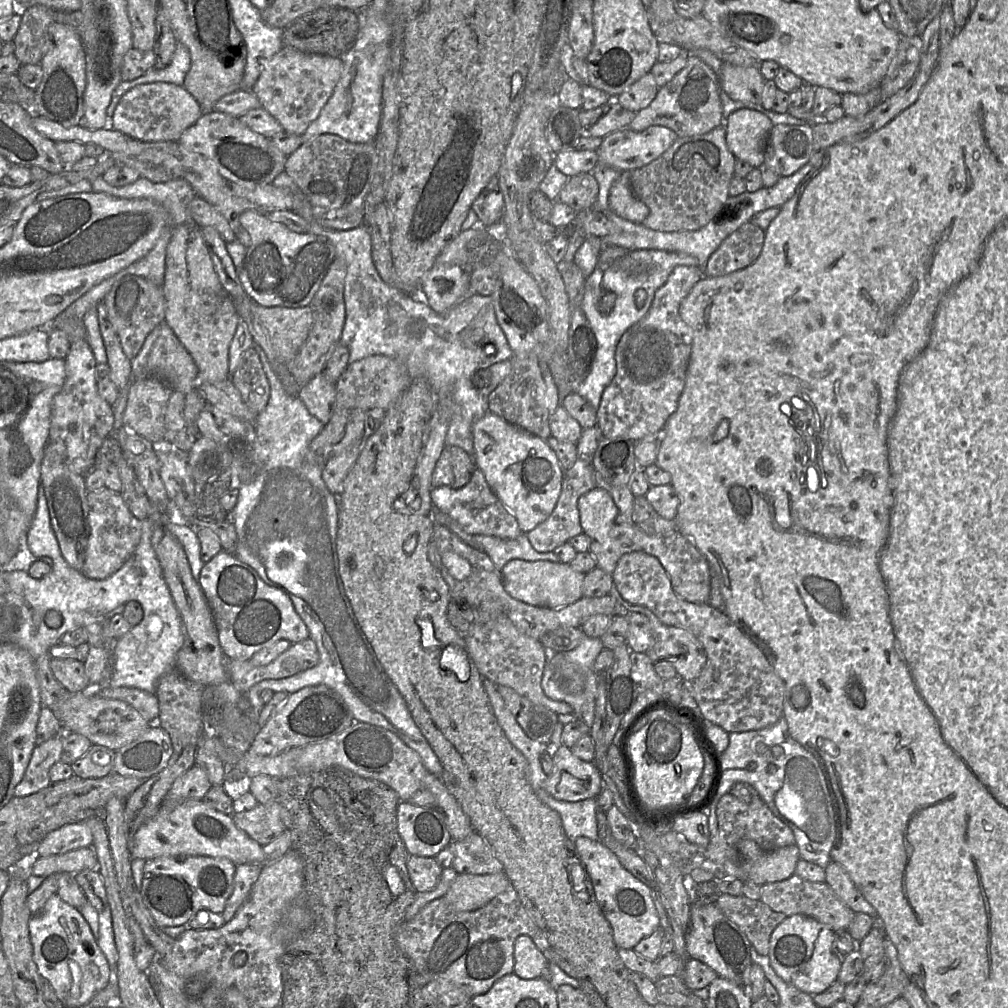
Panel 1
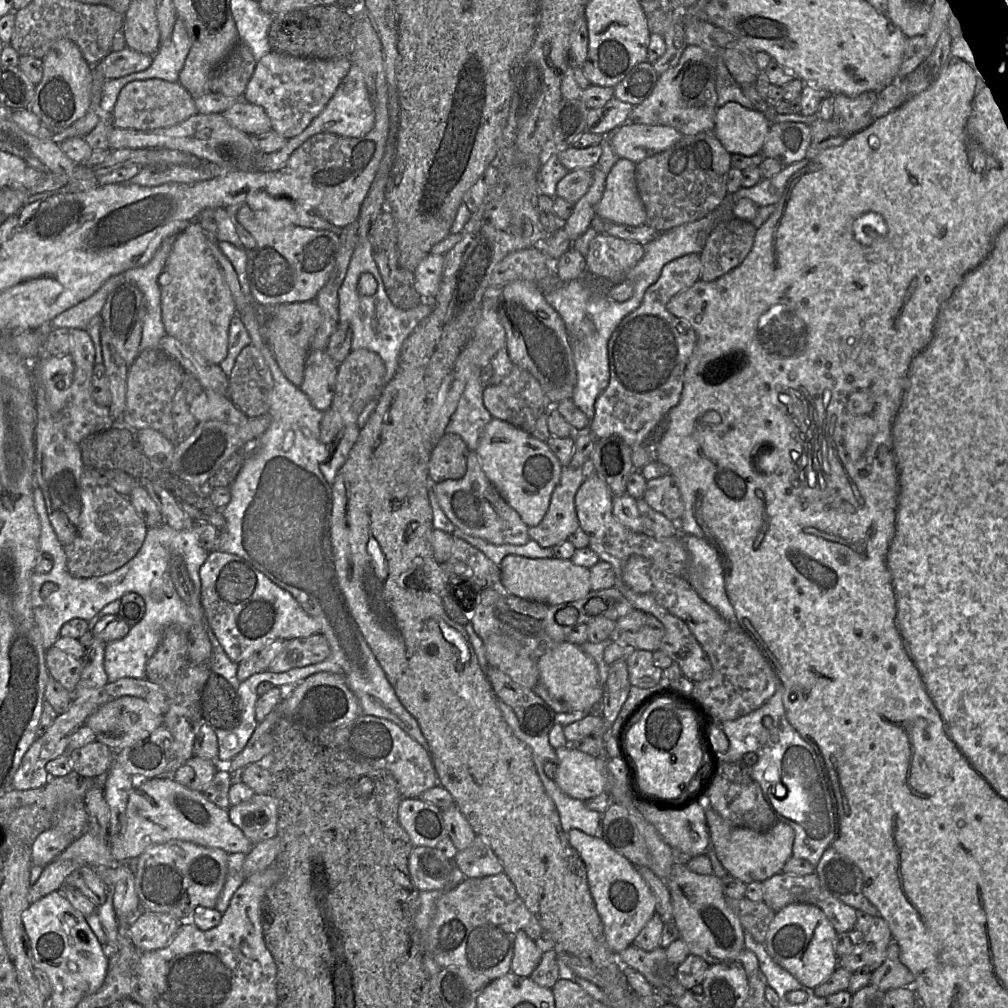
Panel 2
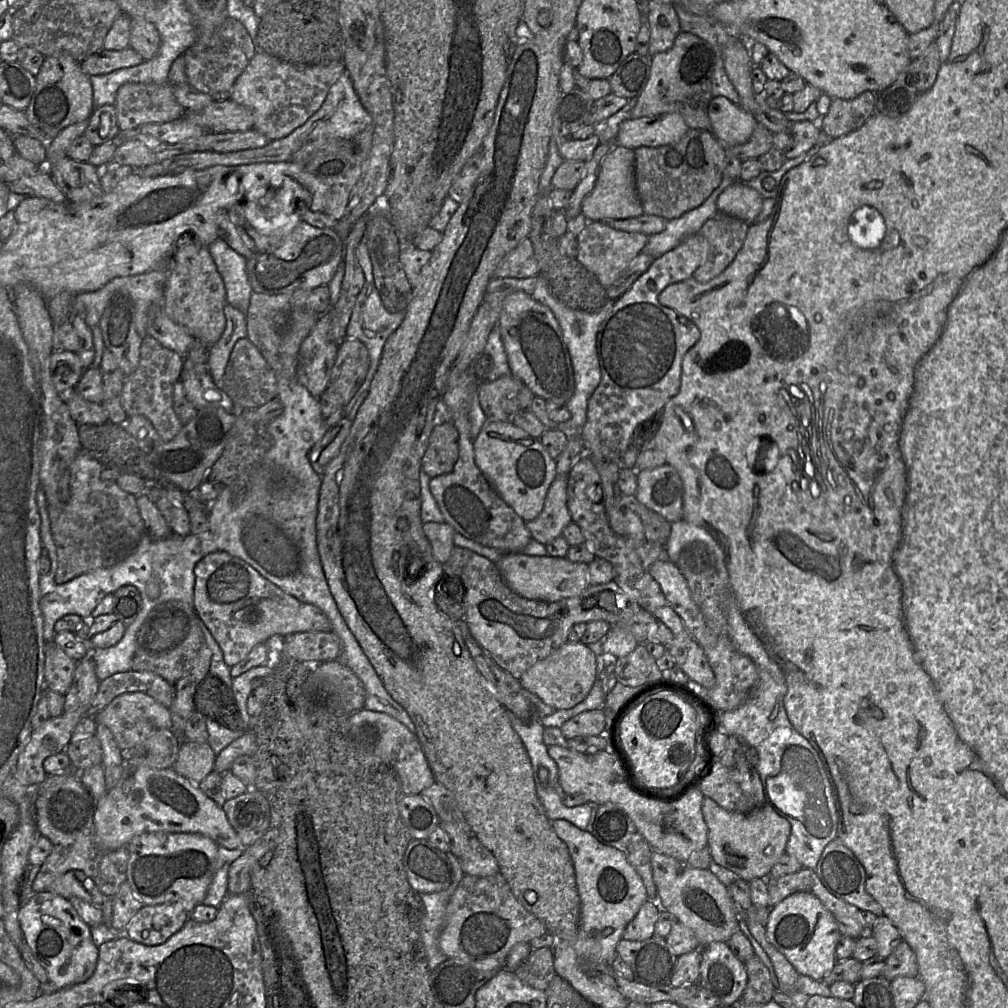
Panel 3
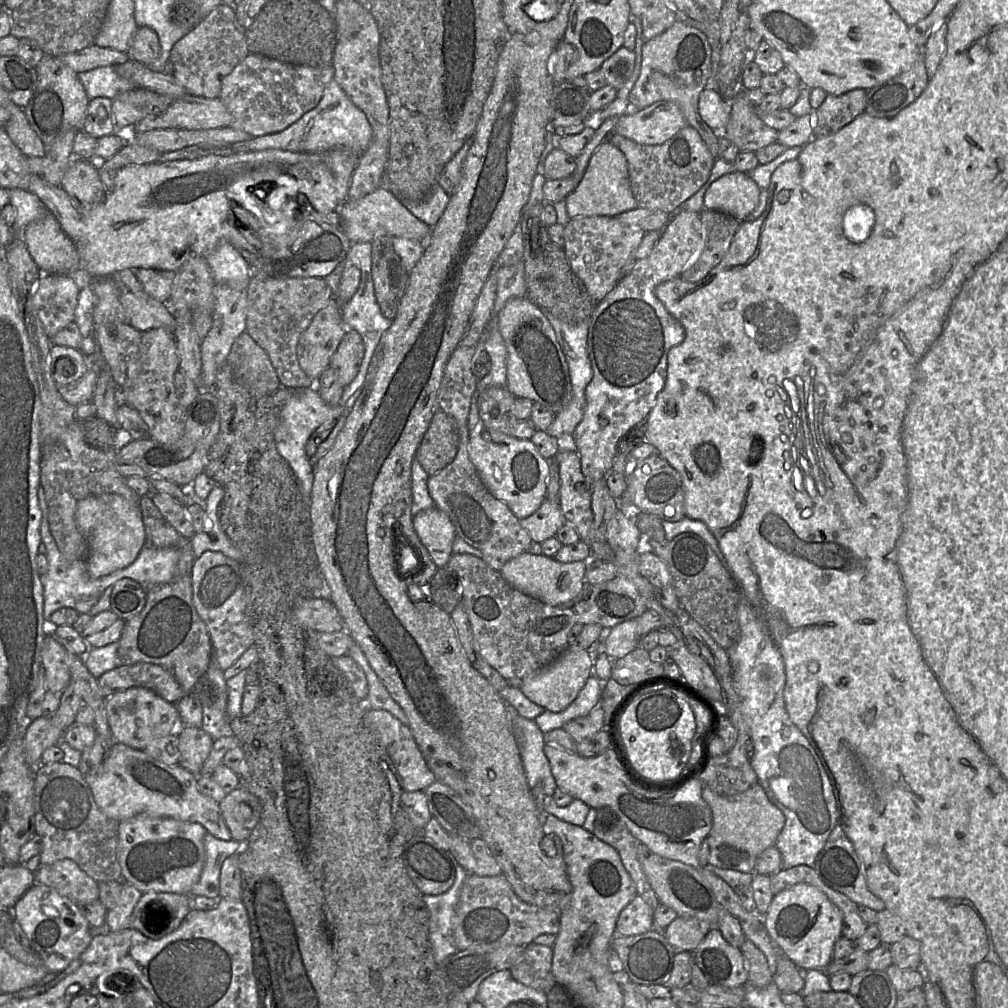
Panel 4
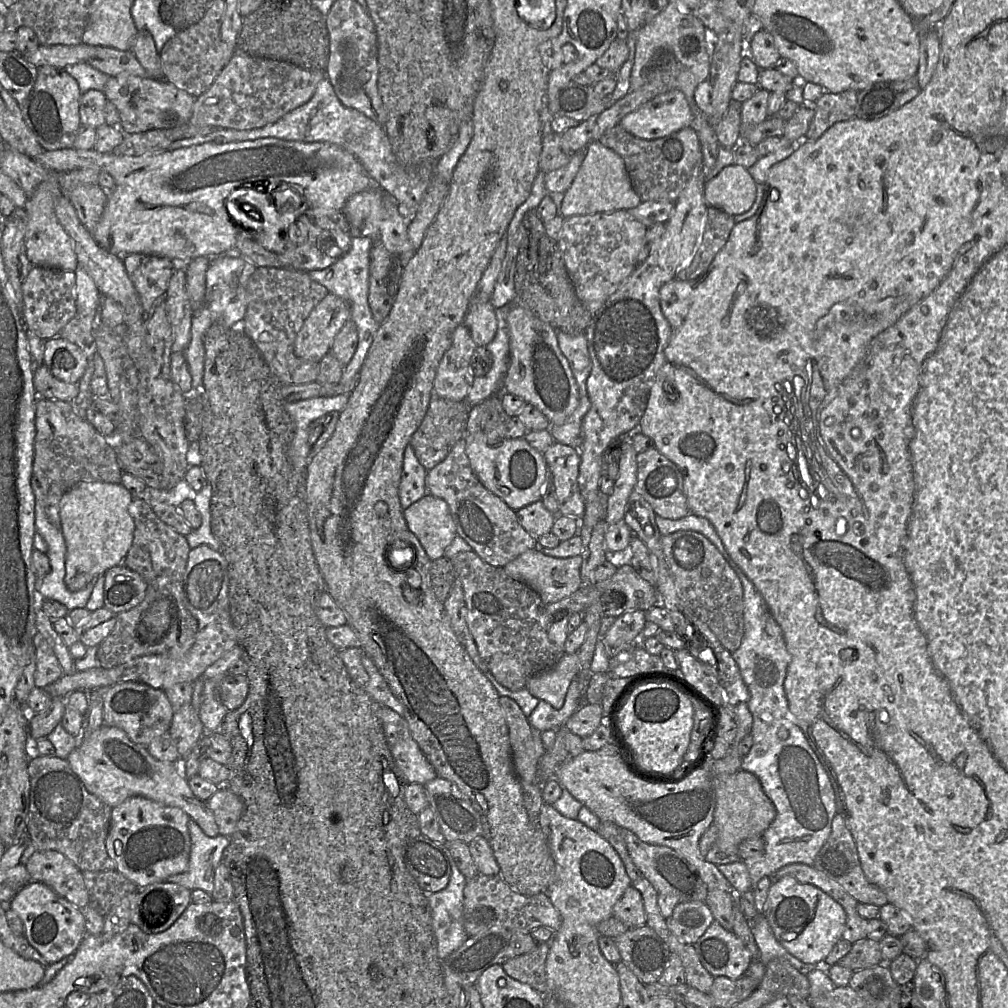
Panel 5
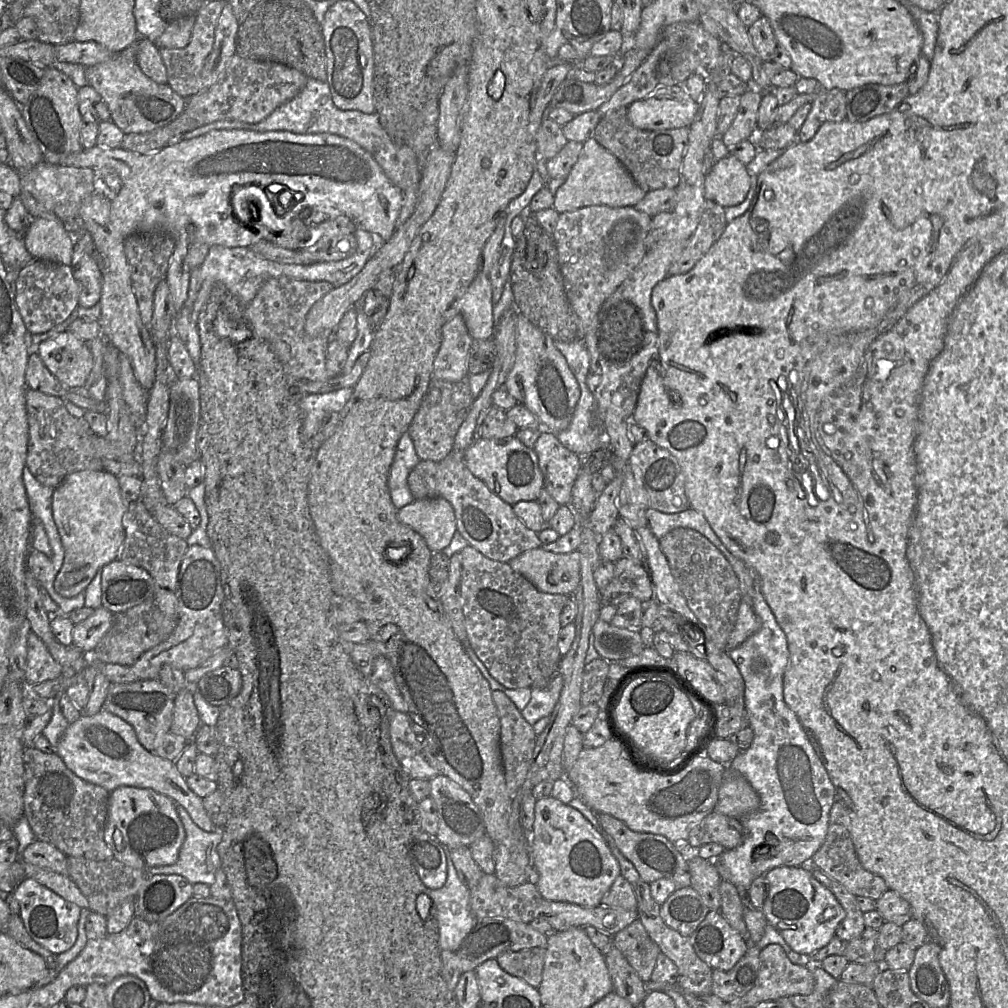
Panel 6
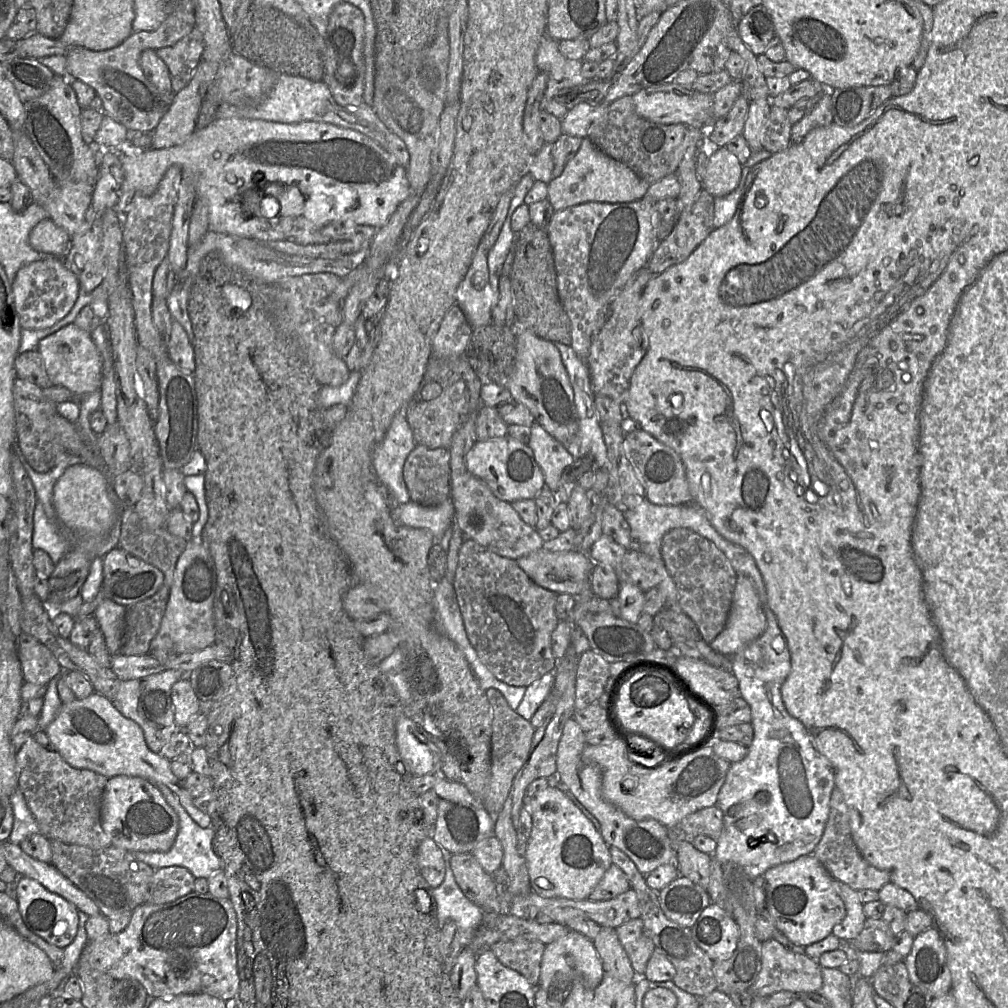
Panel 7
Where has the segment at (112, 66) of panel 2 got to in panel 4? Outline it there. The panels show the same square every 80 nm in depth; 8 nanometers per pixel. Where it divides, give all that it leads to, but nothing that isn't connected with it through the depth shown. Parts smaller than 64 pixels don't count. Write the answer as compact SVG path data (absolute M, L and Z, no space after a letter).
M92 44L78 52L64 54L58 57L64 64L76 73L93 70L98 67L116 66L130 59L127 52L112 48L103 48Z

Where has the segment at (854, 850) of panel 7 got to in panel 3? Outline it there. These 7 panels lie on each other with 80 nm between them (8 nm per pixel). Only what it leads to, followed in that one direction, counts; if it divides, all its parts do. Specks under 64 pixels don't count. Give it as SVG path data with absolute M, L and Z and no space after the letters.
M838 837L826 845L814 871L836 897L877 917L883 915L881 905L866 891L863 865Z

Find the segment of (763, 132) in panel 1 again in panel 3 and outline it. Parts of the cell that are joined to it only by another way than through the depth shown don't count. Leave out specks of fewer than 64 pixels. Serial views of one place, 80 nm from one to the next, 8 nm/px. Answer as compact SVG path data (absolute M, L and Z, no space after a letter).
M715 96L708 105L711 131L726 147L746 143L758 121L753 114L724 96Z

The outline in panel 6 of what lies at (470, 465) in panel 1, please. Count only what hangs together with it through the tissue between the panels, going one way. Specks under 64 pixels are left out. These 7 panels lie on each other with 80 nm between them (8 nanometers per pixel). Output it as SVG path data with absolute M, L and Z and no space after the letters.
M468 377L457 382L431 379L422 402L407 430L420 460L440 462L454 449L455 435L466 418L474 399Z

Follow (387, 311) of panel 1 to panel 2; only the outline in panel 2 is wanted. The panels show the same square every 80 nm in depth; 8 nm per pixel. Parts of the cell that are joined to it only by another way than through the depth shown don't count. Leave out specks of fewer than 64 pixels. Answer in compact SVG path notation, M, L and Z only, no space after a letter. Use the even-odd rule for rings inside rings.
M369 237L361 239L356 246L347 269L346 276L339 289L339 323L348 325L351 329L351 350L367 349L378 354L386 367L386 378L390 380L398 368L401 347L405 339L416 326L433 309L433 302L421 302L410 309L401 309L393 305L389 299L378 267L372 256L372 244ZM363 273L370 273L377 282L376 292L372 295L362 295L358 291L358 281Z

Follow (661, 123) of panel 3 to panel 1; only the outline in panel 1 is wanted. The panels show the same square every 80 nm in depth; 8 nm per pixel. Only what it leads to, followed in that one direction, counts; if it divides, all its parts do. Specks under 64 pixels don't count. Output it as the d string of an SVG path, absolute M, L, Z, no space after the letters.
M650 126L639 132L629 127L617 130L603 138L597 150L597 165L631 172L658 158L677 138L665 126Z

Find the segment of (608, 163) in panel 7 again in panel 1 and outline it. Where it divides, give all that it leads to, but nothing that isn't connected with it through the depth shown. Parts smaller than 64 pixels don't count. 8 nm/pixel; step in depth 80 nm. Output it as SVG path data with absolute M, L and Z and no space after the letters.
M620 172L609 193L609 208L618 216L634 223L642 223L649 214L648 207L632 191L630 172Z

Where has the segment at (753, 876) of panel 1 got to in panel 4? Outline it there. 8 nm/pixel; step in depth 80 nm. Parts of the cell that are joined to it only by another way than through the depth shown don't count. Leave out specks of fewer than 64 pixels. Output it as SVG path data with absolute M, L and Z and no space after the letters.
M759 782L734 796L719 795L708 786L704 786L702 798L712 812L712 827L708 834L708 863L718 868L755 873L757 857L765 849L775 846L777 837L785 825L783 812L769 800Z

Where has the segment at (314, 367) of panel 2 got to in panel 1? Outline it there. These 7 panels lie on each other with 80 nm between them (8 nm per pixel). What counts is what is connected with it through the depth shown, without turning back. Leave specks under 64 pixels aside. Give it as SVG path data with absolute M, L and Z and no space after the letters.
M323 372L301 387L298 397L323 425L330 421L335 404L335 384L328 381Z

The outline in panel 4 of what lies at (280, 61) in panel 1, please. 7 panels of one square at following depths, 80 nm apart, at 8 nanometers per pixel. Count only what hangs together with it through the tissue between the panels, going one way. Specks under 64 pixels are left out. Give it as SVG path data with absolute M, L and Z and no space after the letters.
M258 54L247 55L221 82L218 99L233 117L232 128L251 137L277 133L314 109L324 88L334 77L334 68L293 65Z

